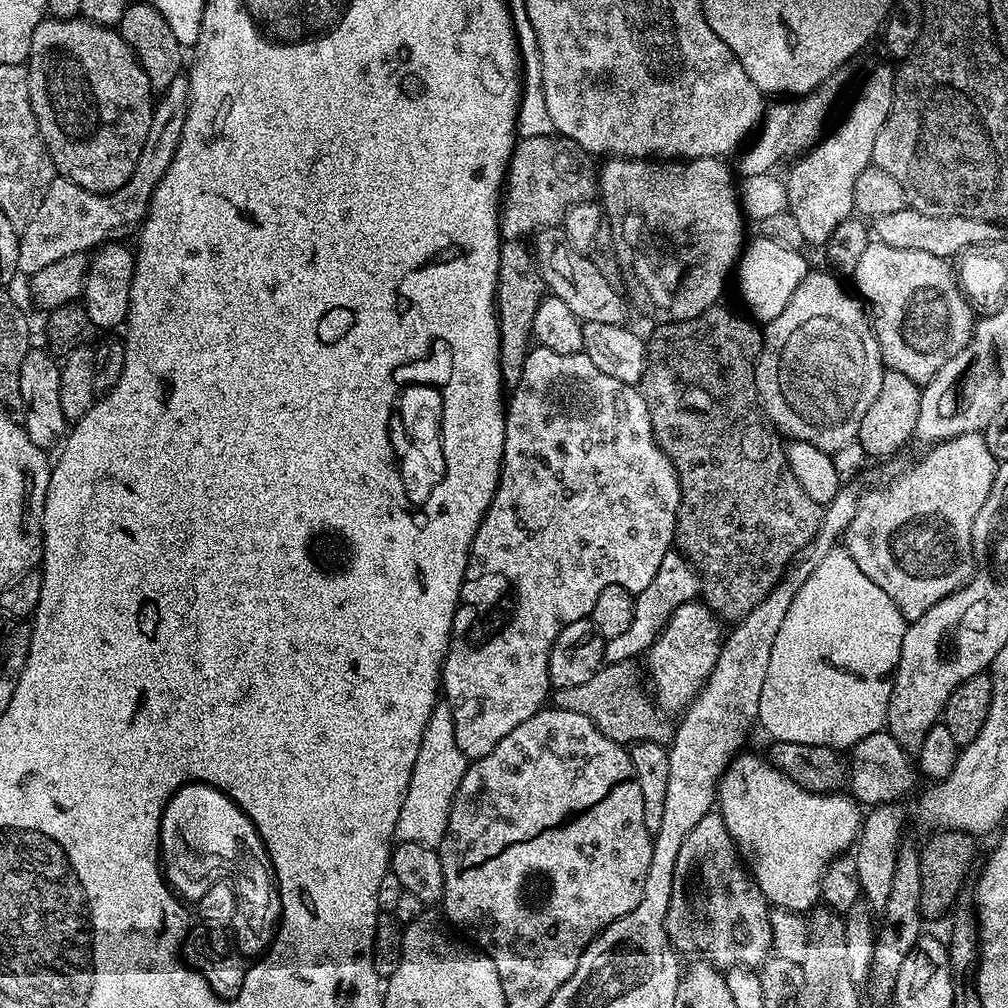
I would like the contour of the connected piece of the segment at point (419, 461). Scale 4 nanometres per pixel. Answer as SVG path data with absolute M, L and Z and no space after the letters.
M429 384L405 385L398 394L396 414L409 438L415 454L408 454L404 460L409 472L399 473L405 499L414 506L424 504L426 498L432 496L444 478L444 454L440 421L443 417L443 393Z

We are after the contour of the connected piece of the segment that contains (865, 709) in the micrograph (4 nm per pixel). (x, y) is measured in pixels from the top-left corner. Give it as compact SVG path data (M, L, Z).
M837 546L814 566L814 574L802 582L802 590L790 602L790 610L786 613L786 618L782 621L782 627L778 630L778 638L774 638L774 650L770 650L770 667L766 669L766 683L762 686L762 702L758 702L758 714L760 715L758 724L765 728L773 737L775 743L798 742L806 746L826 746L833 750L848 750L853 744L862 742L862 738L870 738L870 734L885 731L888 722L888 703L892 693L892 678L898 666L898 658L902 654L902 638L906 621L903 614L886 598L886 590L874 586L862 570L858 570L858 562L850 558L847 548Z

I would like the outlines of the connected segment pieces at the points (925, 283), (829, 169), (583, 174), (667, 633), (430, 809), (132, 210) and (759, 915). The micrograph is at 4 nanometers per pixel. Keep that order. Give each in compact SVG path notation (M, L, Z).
M869 242L858 261L855 280L855 291L870 309L872 331L891 371L906 374L906 378L923 386L968 344L974 308L945 257L926 254L926 250L898 250L898 246Z
M880 64L864 80L864 85L860 88L860 93L856 96L856 101L848 108L848 113L840 120L840 125L836 129L833 127L819 142L803 153L804 156L786 175L788 186L788 211L792 212L802 229L802 238L805 245L822 246L834 234L835 228L840 225L846 217L854 212L854 182L858 182L858 174L866 170L872 163L872 151L874 142L878 138L878 130L886 122L890 114L890 106L894 102L894 82L896 81L895 71L886 65Z
M525 136L517 139L502 189L499 232L504 240L519 240L563 221L572 204L593 199L598 192L598 168L593 157L565 136Z
M702 602L678 606L660 631L660 637L646 653L648 676L652 679L654 703L665 714L680 714L695 700L718 662L722 643L722 627L718 617Z
M438 702L430 714L430 722L426 722L426 730L418 746L418 758L414 762L414 774L410 774L410 786L398 814L395 839L399 843L418 842L422 846L439 849L446 834L454 794L469 763L468 757L458 750L458 738L454 738L452 708L446 702Z
M181 74L170 82L170 86L163 89L164 96L155 101L152 109L152 121L150 122L150 134L142 146L142 154L138 154L138 162L134 166L134 174L118 190L113 192L91 192L74 182L63 178L53 179L47 188L43 189L39 197L40 205L36 208L36 213L28 220L28 225L20 232L20 249L18 250L18 269L21 273L25 272L25 277L32 277L42 266L50 266L50 262L58 262L58 258L66 258L75 252L87 253L100 245L112 242L123 228L135 229L143 221L144 215L148 213L148 204L152 201L152 194L158 182L163 178L164 171L168 169L176 146L180 141L180 134L184 120L188 117L188 77Z
M713 810L707 812L699 822L694 825L694 830L686 834L686 839L682 841L682 846L678 850L678 862L674 866L674 890L670 894L670 910L666 910L666 934L670 938L672 947L677 953L684 952L701 952L703 959L707 963L715 964L721 970L743 966L753 970L759 969L764 961L769 959L772 952L772 935L770 934L770 918L768 917L770 905L767 898L762 894L762 890L757 886L752 878L751 872L748 871L745 863L740 858L740 853L736 851L736 844L732 840L730 830L726 830L726 822L720 817L719 811Z

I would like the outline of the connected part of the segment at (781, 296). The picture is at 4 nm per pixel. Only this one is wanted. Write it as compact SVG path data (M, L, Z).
M753 235L743 245L738 257L738 267L734 272L734 284L740 287L740 296L744 304L749 308L751 319L756 322L767 322L778 318L782 310L786 310L786 302L798 290L798 286L810 271L808 260L803 256L804 252L784 245L774 238L762 235Z

